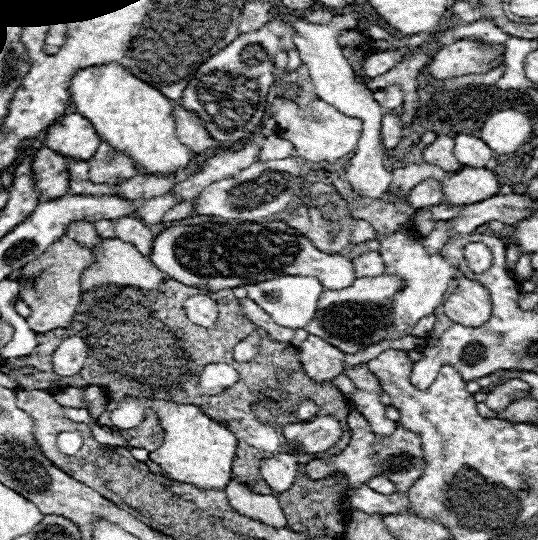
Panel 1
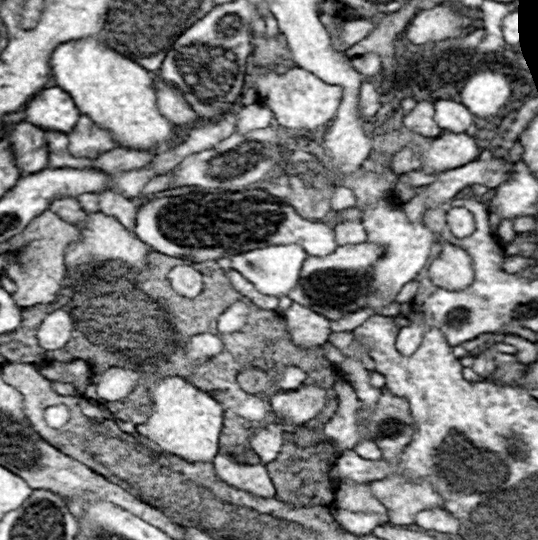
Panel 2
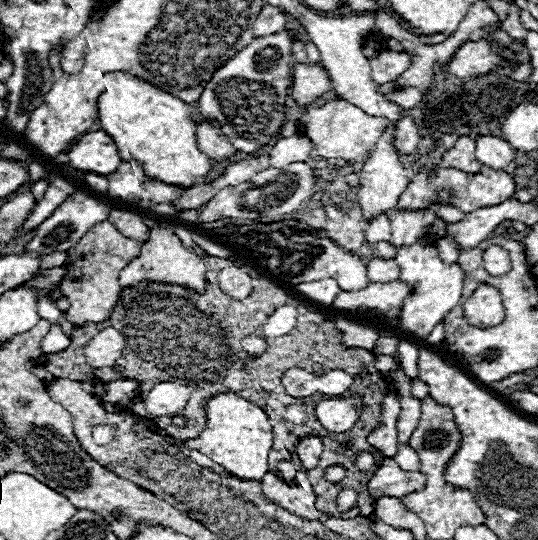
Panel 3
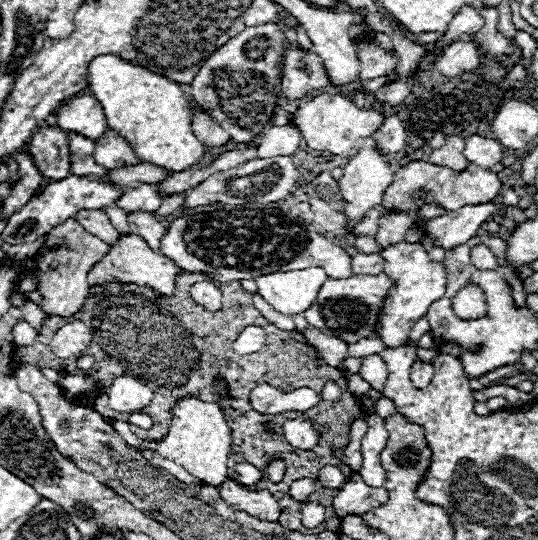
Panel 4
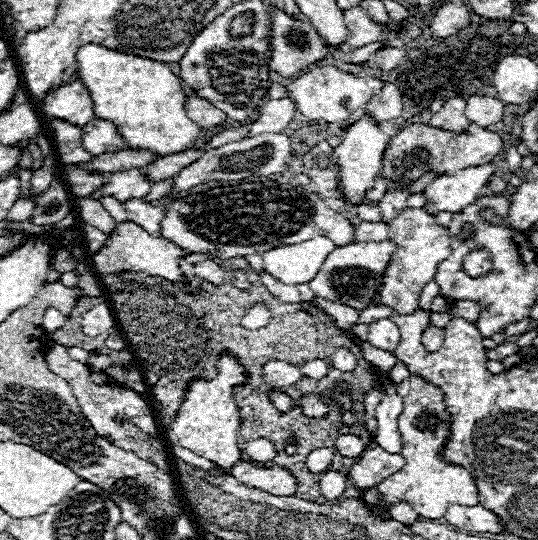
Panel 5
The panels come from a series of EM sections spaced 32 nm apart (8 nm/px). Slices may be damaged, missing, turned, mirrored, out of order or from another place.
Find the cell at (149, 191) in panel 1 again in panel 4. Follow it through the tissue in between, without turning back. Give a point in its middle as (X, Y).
(137, 175)

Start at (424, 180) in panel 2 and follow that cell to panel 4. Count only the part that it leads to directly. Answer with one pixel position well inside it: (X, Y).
(431, 211)

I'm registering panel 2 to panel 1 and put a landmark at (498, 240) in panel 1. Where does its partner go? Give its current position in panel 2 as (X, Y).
(480, 205)

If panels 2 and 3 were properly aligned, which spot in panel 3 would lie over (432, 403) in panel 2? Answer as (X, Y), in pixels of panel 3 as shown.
(475, 415)

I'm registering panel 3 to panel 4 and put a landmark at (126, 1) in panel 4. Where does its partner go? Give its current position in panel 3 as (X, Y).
(130, 18)

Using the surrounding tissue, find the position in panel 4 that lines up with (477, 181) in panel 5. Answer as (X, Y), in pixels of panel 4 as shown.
(473, 222)

